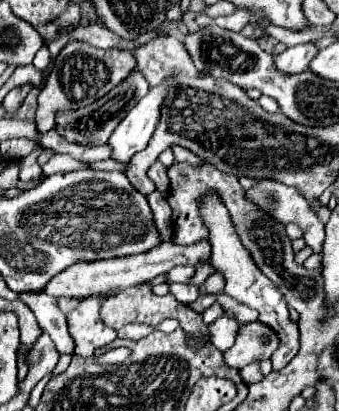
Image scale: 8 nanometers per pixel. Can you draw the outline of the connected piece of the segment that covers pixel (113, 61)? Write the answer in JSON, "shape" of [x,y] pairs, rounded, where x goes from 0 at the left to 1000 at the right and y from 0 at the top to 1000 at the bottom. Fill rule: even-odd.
{"shape":[[[206,97],[189,122],[171,131],[159,165],[136,195],[130,219],[112,234],[112,268],[106,268],[106,316],[112,326],[136,326],[153,316],[159,277],[171,268],[218,268],[242,263],[254,253],[271,253],[277,243],[319,229],[360,190],[378,190],[401,165],[401,141],[389,127],[360,122],[295,122],[271,117],[254,102]]]}

